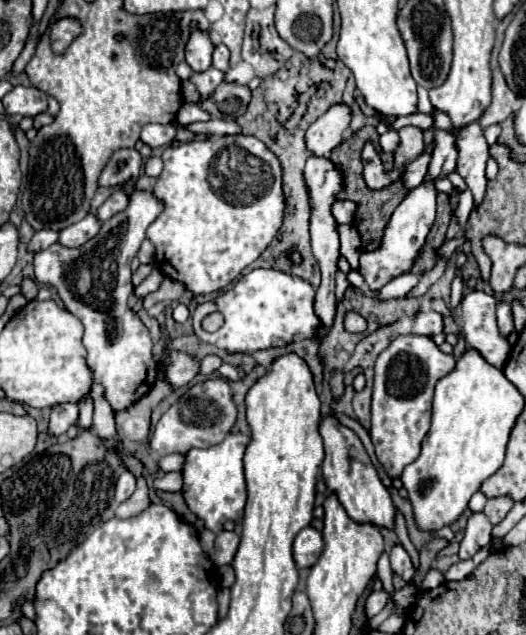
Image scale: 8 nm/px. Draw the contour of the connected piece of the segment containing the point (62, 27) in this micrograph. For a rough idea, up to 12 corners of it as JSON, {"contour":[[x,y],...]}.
{"contour":[[73,17],[51,25],[51,49],[61,53],[81,33]]}

